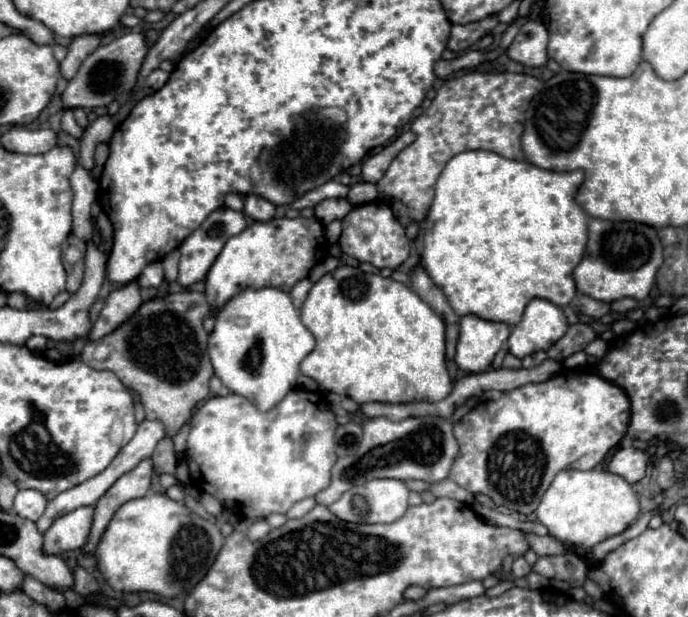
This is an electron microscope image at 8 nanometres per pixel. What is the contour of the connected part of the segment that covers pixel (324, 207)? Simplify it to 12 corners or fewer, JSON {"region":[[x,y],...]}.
{"region":[[327,199],[315,217],[327,225],[343,219],[353,207],[345,199]]}

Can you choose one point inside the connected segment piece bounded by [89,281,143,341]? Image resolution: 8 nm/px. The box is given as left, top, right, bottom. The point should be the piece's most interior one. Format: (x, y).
(122, 303)

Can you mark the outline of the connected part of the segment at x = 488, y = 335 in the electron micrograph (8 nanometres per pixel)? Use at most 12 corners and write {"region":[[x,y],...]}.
{"region":[[461,317],[455,363],[465,373],[491,367],[511,327]]}

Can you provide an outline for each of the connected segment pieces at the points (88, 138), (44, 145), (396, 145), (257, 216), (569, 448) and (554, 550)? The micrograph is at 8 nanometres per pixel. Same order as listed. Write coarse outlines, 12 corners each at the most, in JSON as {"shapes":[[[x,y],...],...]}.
{"shapes":[[[109,115],[97,117],[79,139],[79,163],[91,171],[93,153],[115,131]],[[11,127],[1,145],[15,153],[45,153],[57,145],[53,129]],[[405,131],[379,153],[363,161],[363,181],[377,183],[411,141]],[[245,195],[245,213],[269,221],[275,205],[259,195]],[[561,371],[453,423],[449,477],[531,515],[559,471],[595,469],[631,409]],[[525,533],[537,555],[567,553],[567,547],[553,537]]]}

